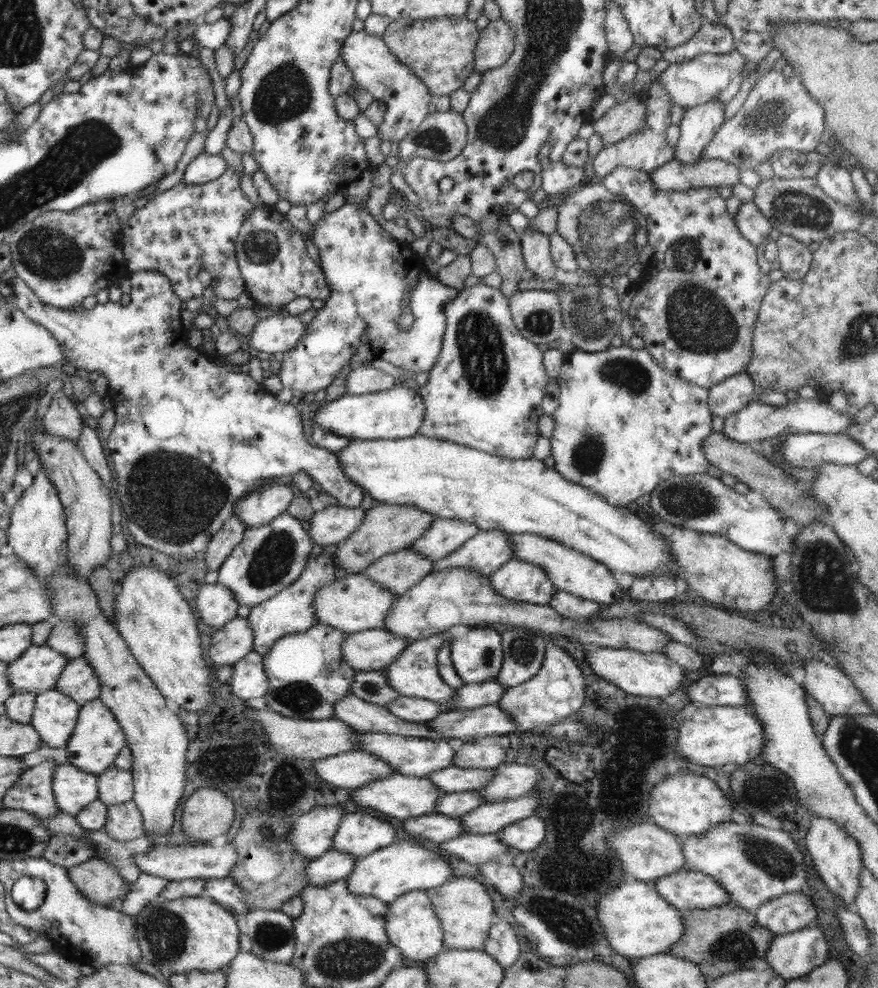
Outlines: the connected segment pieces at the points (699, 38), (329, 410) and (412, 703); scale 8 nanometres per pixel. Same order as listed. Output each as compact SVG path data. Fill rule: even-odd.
M703 20L699 33L688 43L672 49L667 47L662 54L662 59L670 63L683 63L699 55L729 54L732 50L735 50L733 35L725 22L711 24Z
M401 380L390 390L360 395L345 394L320 406L312 418L312 426L322 425L336 435L353 439L394 440L418 435L424 416L426 405L416 391L416 386L405 384Z
M398 696L388 704L388 709L396 716L416 722L428 722L442 712L437 702L411 696Z

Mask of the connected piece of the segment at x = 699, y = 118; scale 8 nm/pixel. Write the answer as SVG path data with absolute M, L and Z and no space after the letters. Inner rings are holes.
M712 99L685 110L680 121L680 139L674 160L694 164L700 160L704 148L712 141L716 131L724 124L726 105L720 99Z

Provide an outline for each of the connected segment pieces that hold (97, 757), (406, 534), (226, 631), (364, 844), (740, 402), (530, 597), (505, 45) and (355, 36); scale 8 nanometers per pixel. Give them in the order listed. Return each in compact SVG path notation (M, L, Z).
M95 698L80 707L74 732L66 746L68 762L83 772L99 776L108 767L114 765L116 756L125 746L126 735L118 723L118 719L114 717L114 713L108 709L108 705L104 704L104 701Z
M375 504L365 512L364 523L334 553L336 565L344 574L361 573L382 556L412 546L432 525L435 517L418 507L400 504Z
M246 617L233 618L212 636L208 658L217 666L233 665L254 648L254 630Z
M368 813L343 816L330 849L352 853L360 858L397 841L396 826Z
M746 371L736 373L708 389L708 405L714 416L727 417L753 402L754 390L756 384Z
M518 558L488 577L494 591L514 601L548 605L557 590L544 569Z
M501 18L495 22L491 21L484 27L475 51L475 71L487 74L491 69L503 66L513 54L513 49L515 48L514 36L511 27L504 20L501 20Z
M364 30L352 32L345 41L339 59L344 60L353 73L356 86L368 90L376 100L384 102L386 114L378 126L378 136L382 141L400 143L432 111L433 96L428 86L391 52L380 36L368 35Z

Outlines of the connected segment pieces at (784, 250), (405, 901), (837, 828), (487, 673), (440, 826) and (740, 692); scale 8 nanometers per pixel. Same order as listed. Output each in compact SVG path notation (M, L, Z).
M781 234L777 239L780 270L784 273L784 281L796 282L804 278L812 266L813 253L806 244L796 240L792 235Z
M410 891L388 903L386 935L388 935L390 943L402 951L404 957L412 960L431 959L438 955L438 952L444 950L442 923L436 915L436 909L434 909L432 899L427 891Z
M812 815L814 820L808 830L805 845L810 852L814 868L828 890L840 897L840 904L846 908L854 908L854 899L858 896L858 881L860 881L860 869L862 869L862 851L856 837L852 837L842 823L832 819L823 819L820 815Z
M481 626L472 627L464 638L451 643L449 658L456 673L468 684L496 679L503 662L501 635L492 628L484 630Z
M440 813L422 814L402 820L403 828L413 840L426 838L440 843L464 834L464 823L458 817L446 816Z
M712 674L702 676L688 684L686 693L690 702L698 702L706 706L744 706L748 704L748 689L738 676Z

